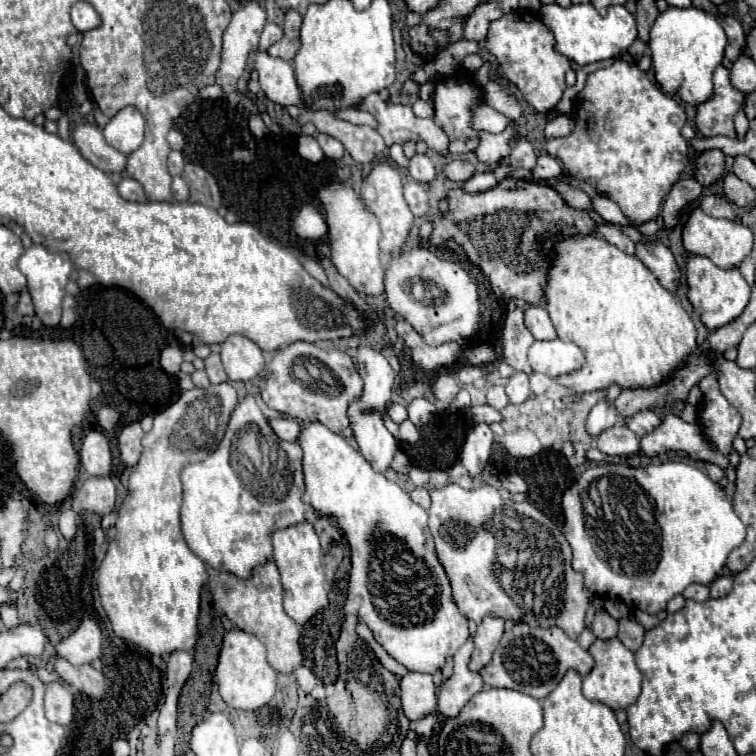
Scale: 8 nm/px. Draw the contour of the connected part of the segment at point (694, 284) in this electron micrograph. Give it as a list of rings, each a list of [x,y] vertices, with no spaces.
[[[692,256],[686,264],[686,270],[688,270],[688,298],[696,308],[696,312],[700,314],[700,320],[704,322],[706,328],[716,330],[720,326],[730,324],[742,314],[742,310],[750,300],[750,286],[746,284],[740,270],[736,268],[722,270],[704,256]]]

